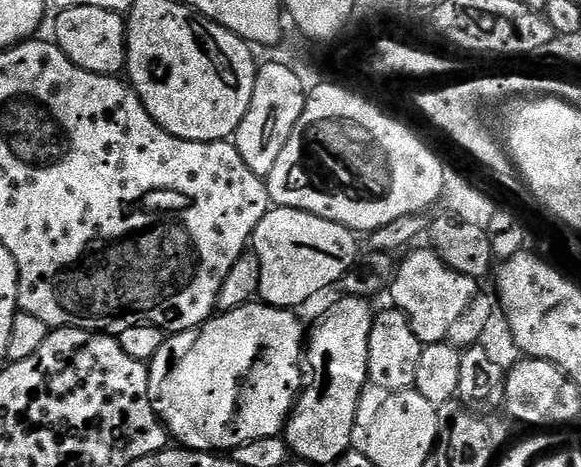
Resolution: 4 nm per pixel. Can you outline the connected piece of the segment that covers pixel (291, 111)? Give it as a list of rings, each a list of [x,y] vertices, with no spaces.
[[[263,65],[254,74],[254,90],[252,103],[248,103],[248,111],[244,119],[240,119],[240,127],[234,132],[232,143],[240,151],[240,159],[256,171],[263,179],[269,178],[272,167],[276,167],[276,159],[280,159],[280,151],[284,151],[284,143],[292,135],[296,123],[306,106],[307,92],[301,85],[301,79],[288,66]]]

